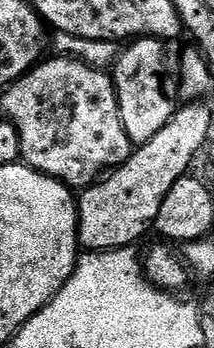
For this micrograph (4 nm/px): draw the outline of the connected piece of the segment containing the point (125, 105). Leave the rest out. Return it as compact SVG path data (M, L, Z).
M139 37L131 40L115 59L112 76L118 92L120 119L124 119L124 131L128 131L131 146L146 145L152 139L156 139L156 135L160 135L160 131L164 131L164 127L168 127L170 120L179 111L180 81L176 76L175 66L174 69L170 66L170 57L166 54L166 49L167 46L156 37Z

